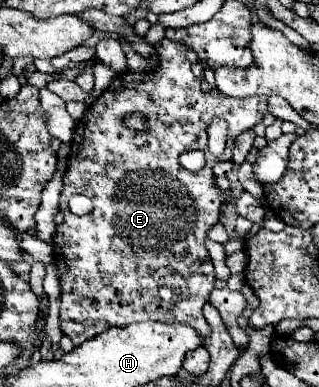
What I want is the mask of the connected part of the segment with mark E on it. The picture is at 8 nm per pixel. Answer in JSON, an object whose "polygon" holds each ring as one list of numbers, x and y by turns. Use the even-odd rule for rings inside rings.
{"polygon":[[163,38,158,45,156,51,160,55,160,67,156,71,148,71,148,73,130,73,130,75,118,75,112,85,92,103,90,107,90,117,88,111,84,113,84,117,78,121,76,129,74,129,74,139,72,139,72,151,68,157,68,171,64,173,64,191,62,193,82,193,86,197,92,199,94,209,88,215,72,215,68,207,64,207,64,203,60,205,60,211,64,213,64,223,56,227,54,239,52,239,52,247,54,247,54,263,58,267,58,275,60,275,60,287,62,287,62,297,60,297,60,329,62,333,66,333,74,345,82,345,84,341,104,333,110,327,118,327,118,325,128,325,132,321,160,321,160,323,188,323,190,327,196,327,196,331,200,331,202,337,208,337,208,323,202,315,202,307,204,303,208,303,208,297,214,289,214,267,210,261,210,255,206,251,206,237,208,237,208,229,218,221,220,215,220,207,224,203,222,199,222,191,212,185,212,165,224,159,232,157,232,147,234,147,234,139,242,133,252,129,254,125,258,125,262,121,262,117,266,115,266,97,264,95,256,95,250,99,234,99,234,97,212,97,210,93,202,93,200,91,200,79,192,75,192,63,196,63,196,53,192,49,188,49,186,45,180,42,170,41],[134,111,140,111,146,115,148,119,148,129,146,131,132,131,128,129,122,119],[212,117,224,117,230,125,230,133,228,133,228,141,226,141,226,151,222,155,210,155,208,153,208,145,206,145,206,127,210,123],[200,149,206,153,206,165,202,171,184,171,178,157,180,153,186,151,194,151]]}

